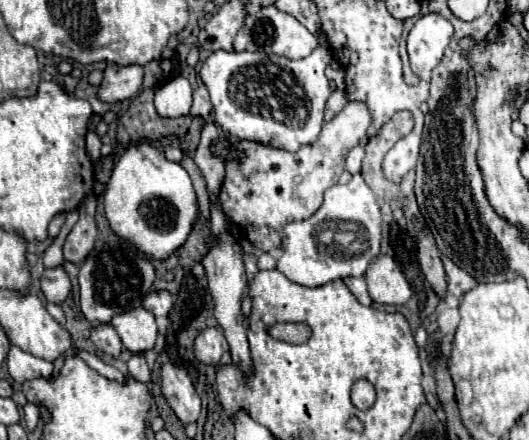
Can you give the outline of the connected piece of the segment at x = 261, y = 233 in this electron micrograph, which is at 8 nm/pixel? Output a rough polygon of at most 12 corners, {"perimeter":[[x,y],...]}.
{"perimeter":[[348,101],[296,153],[234,143],[220,203],[256,249],[308,219],[366,137]]}

